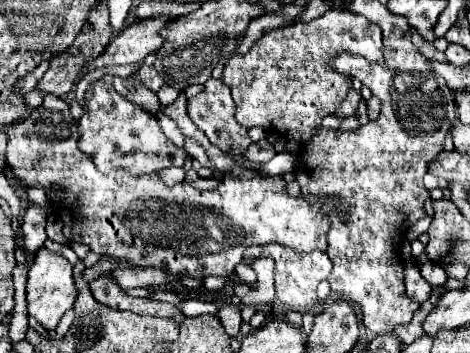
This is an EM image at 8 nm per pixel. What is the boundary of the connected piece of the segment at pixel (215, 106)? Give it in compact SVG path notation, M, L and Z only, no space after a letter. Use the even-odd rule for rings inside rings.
M209 78L205 82L205 90L187 102L187 114L197 124L197 128L201 132L205 132L205 136L209 138L211 144L221 148L223 152L243 154L247 150L247 146L251 144L251 138L247 134L247 128L239 126L235 122L233 112L235 112L235 104L233 104L233 98L229 94L229 88L221 80L215 80L215 78Z

